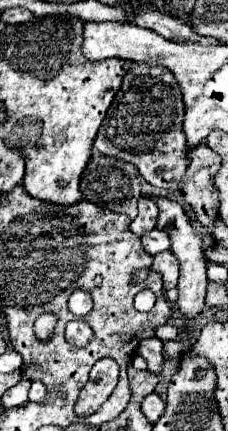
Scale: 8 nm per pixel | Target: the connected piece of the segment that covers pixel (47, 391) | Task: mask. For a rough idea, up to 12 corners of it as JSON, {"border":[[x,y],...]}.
{"border":[[32,381],[30,401],[42,401],[58,393],[58,387],[50,389],[42,381]]}

